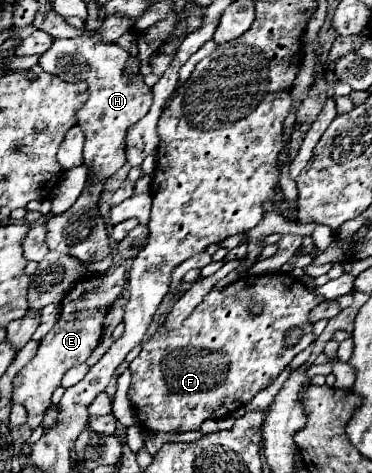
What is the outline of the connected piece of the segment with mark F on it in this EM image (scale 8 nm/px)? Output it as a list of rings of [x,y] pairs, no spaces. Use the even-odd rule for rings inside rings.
[[[242,276],[222,290],[210,290],[180,328],[168,332],[160,326],[128,366],[132,374],[128,398],[142,430],[150,434],[196,432],[202,422],[228,418],[230,412],[248,404],[280,376],[296,354],[314,342],[308,314],[322,300],[324,296],[314,294],[290,276]],[[282,280],[288,280],[284,298]],[[252,302],[264,304],[264,312],[250,316],[248,306]],[[294,326],[304,328],[304,336],[294,348],[286,348],[282,346],[286,332]]]

